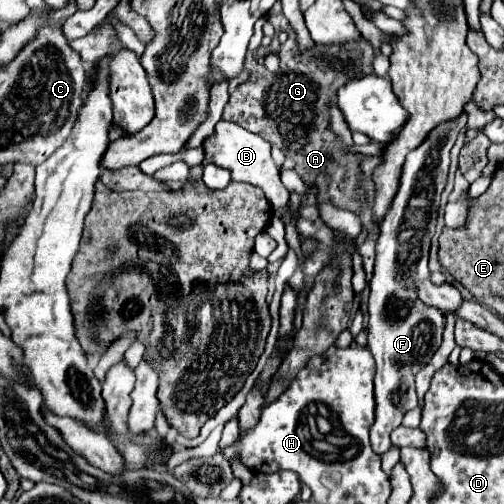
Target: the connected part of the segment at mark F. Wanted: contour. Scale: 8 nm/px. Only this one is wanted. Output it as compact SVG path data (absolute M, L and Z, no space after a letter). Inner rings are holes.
M463 113L461 117L453 121L445 121L439 127L435 127L425 143L411 151L407 155L407 161L403 165L403 175L401 175L401 185L399 191L393 199L393 205L389 213L385 215L381 223L381 233L377 239L377 259L375 259L375 273L373 279L369 281L369 341L367 349L373 353L375 363L377 363L377 375L375 375L375 425L371 427L371 447L375 453L383 455L389 447L389 433L401 425L403 415L409 409L417 407L417 395L415 395L415 375L431 361L435 349L441 345L441 335L445 327L445 315L435 309L425 305L417 297L417 281L429 279L429 269L427 269L427 255L429 255L429 241L433 237L433 227L437 221L437 209L439 201L437 195L441 195L445 181L447 181L447 171L449 171L449 151L455 145L455 139L459 131L467 125L467 115Z

